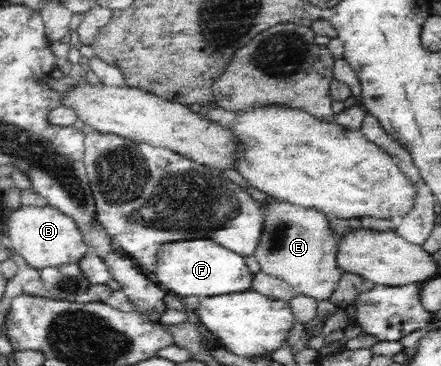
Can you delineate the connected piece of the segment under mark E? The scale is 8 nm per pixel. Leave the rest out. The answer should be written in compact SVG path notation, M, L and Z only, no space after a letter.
M281 199L263 200L260 208L263 230L252 256L259 262L261 270L284 280L296 291L317 301L328 300L343 269L337 263L340 237L331 230L327 213L314 208L303 208Z

